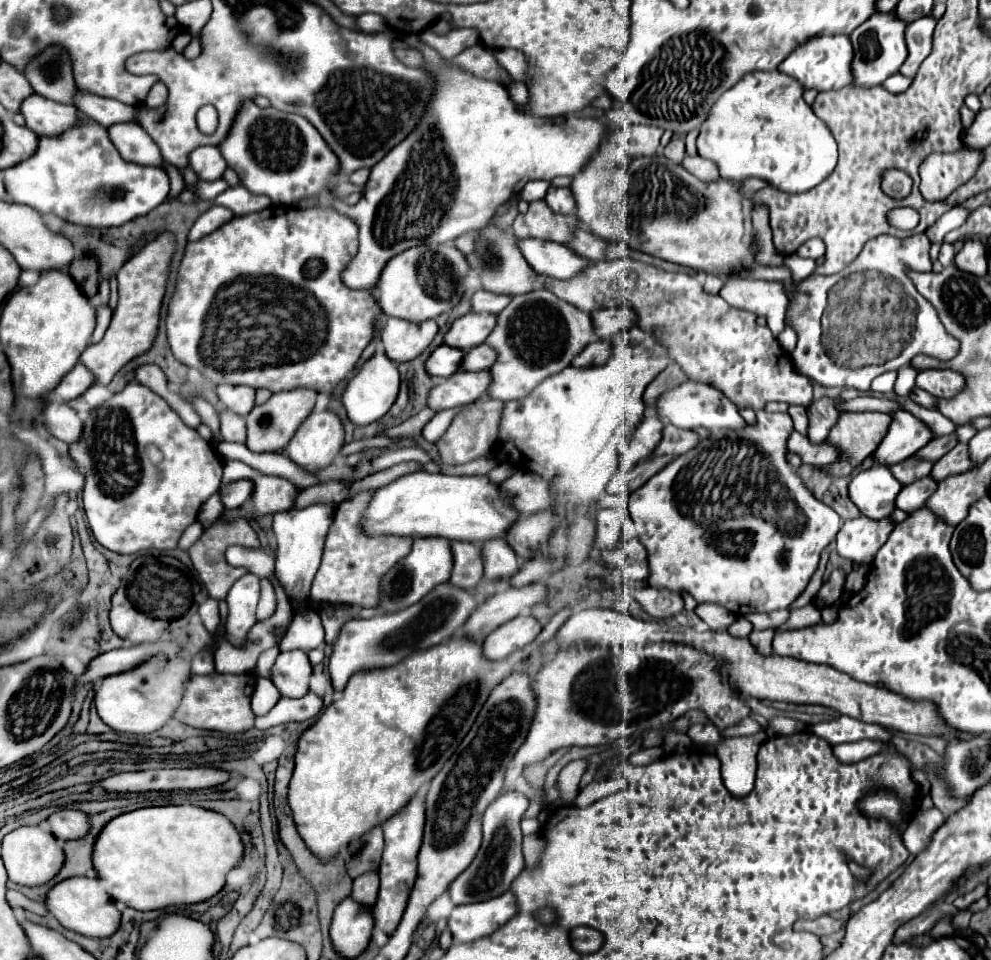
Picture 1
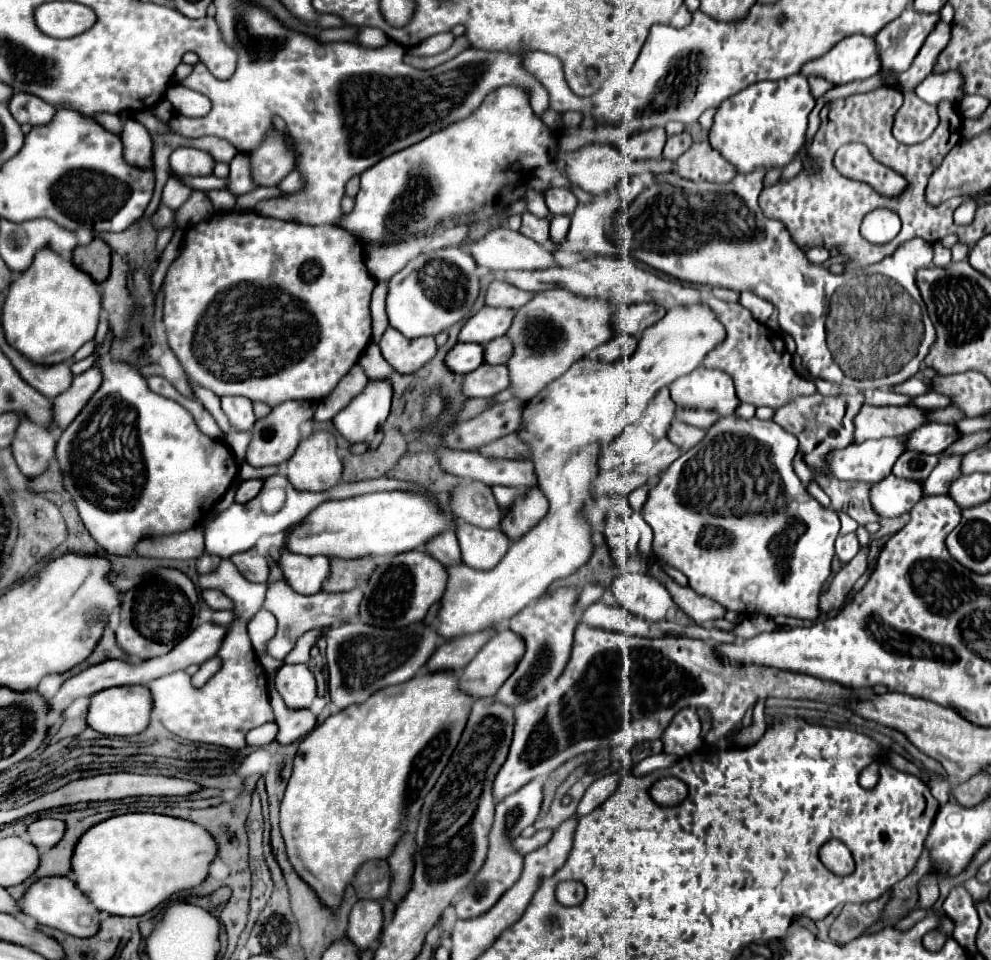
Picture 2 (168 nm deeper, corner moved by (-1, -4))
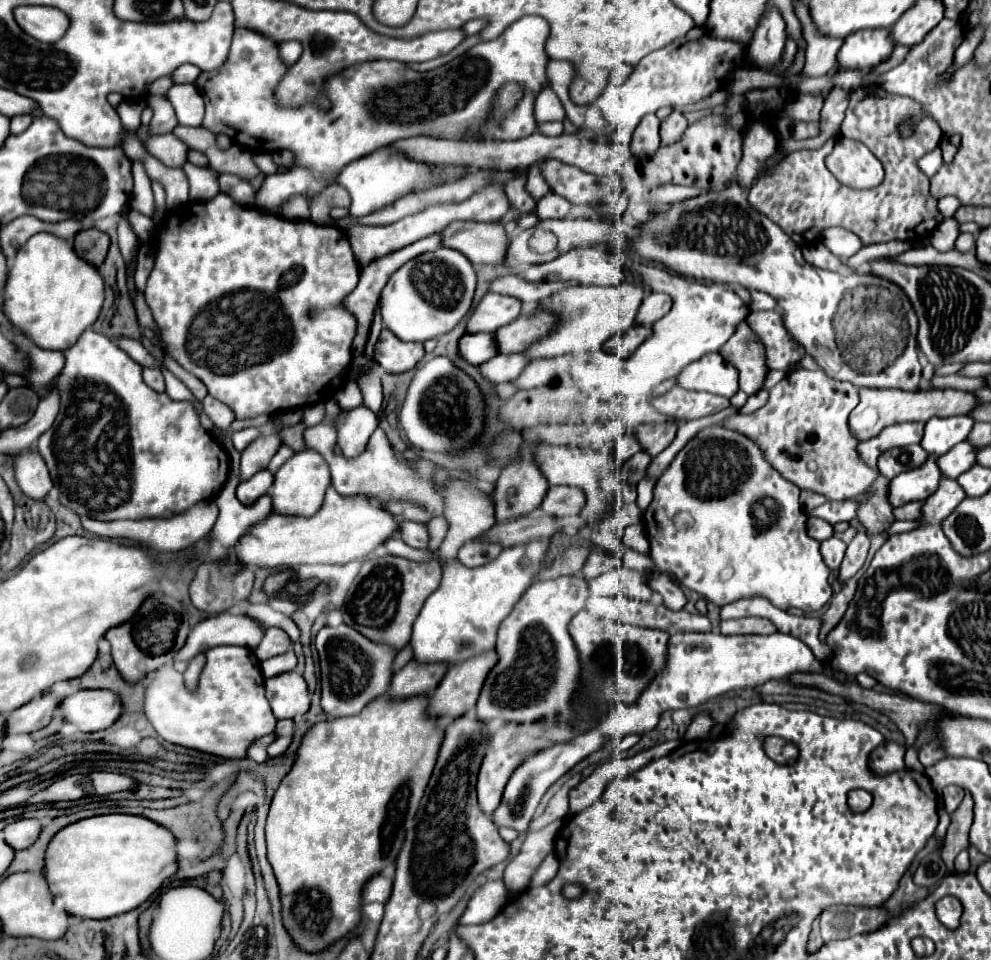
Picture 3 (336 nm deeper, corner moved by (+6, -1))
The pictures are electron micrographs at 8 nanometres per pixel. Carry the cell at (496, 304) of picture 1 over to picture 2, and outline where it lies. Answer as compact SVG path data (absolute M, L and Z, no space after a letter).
M495 279L489 289L487 289L487 297L485 297L485 305L491 307L509 307L509 309L519 309L521 305L525 305L527 301L531 301L535 293L527 293L521 289L515 289L515 285L509 285L501 279Z

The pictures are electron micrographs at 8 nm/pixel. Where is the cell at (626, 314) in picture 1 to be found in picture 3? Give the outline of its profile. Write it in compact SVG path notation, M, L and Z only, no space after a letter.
M650 292L640 308L638 308L638 314L636 314L636 324L640 326L652 326L652 322L660 320L672 306L672 300L666 296L666 294L658 294L658 292Z

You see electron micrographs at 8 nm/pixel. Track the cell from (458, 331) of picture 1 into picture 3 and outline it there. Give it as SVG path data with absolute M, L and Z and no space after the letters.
M488 292L472 316L468 318L466 332L478 334L478 332L488 332L494 334L498 328L514 322L520 316L520 302L510 296L500 296Z

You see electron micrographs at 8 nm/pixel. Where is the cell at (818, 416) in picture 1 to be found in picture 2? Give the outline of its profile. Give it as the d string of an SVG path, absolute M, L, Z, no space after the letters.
M877 389L871 393L871 397L865 399L865 403L871 403L871 405L909 405L911 401L913 401L911 395L903 395L887 389Z

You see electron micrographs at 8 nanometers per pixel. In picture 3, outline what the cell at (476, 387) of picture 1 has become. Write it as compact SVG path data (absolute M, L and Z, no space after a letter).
M496 354L488 362L480 364L480 372L492 384L512 382L524 370L526 362L522 354Z

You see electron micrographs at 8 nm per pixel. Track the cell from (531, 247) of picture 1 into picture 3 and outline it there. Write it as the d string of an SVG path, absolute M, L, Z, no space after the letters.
M452 222L442 232L442 246L462 252L472 264L502 264L510 236L500 222Z

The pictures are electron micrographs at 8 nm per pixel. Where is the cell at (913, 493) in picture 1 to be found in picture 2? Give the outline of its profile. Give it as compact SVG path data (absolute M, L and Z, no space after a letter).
M943 455L929 479L923 483L925 495L945 495L949 485L961 475L961 459L963 455Z

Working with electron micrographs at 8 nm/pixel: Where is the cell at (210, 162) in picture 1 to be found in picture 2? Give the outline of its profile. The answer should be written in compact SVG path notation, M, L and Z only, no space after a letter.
M179 147L171 153L169 157L171 171L179 177L191 175L191 177L201 177L201 175L211 175L215 159L195 147Z

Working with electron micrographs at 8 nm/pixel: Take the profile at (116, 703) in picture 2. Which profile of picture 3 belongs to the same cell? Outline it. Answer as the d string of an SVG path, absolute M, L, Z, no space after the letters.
M80 690L62 700L64 718L82 732L110 728L122 716L122 700L112 690Z

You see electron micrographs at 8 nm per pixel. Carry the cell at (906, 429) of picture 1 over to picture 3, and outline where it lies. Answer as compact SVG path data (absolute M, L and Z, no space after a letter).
M950 416L950 418L930 418L924 426L922 448L928 454L940 456L946 454L958 442L964 442L972 430L970 416Z

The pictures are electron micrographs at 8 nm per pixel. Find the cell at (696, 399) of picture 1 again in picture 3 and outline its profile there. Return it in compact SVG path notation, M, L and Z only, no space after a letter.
M716 352L700 362L692 362L678 376L676 384L684 390L710 392L724 398L732 398L738 392L738 372Z

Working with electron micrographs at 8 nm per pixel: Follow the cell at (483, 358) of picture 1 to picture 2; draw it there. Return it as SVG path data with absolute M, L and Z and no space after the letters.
M497 337L485 347L485 363L489 365L507 363L509 357L511 357L511 341L507 341L507 337Z

